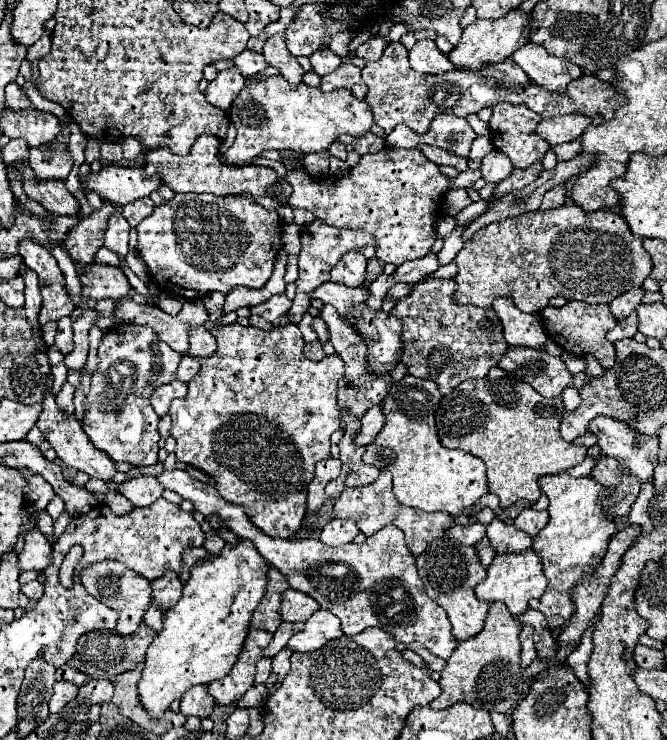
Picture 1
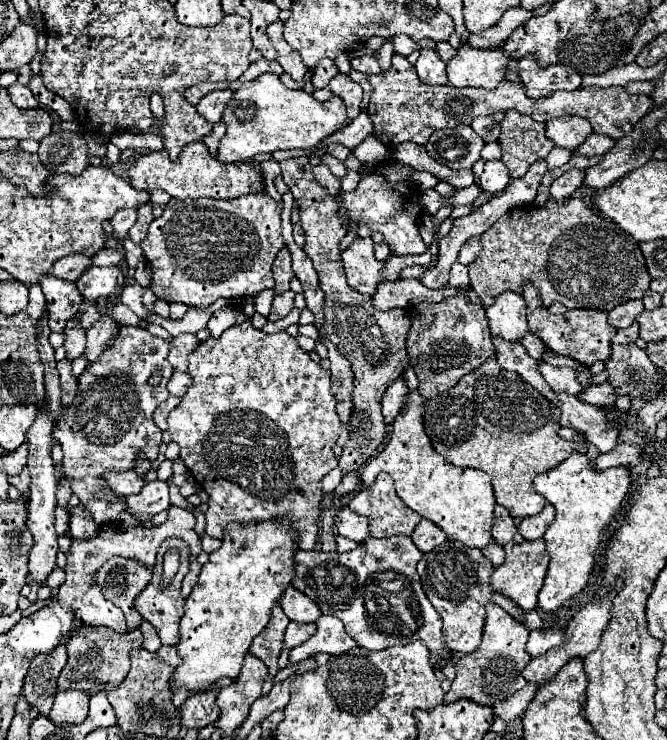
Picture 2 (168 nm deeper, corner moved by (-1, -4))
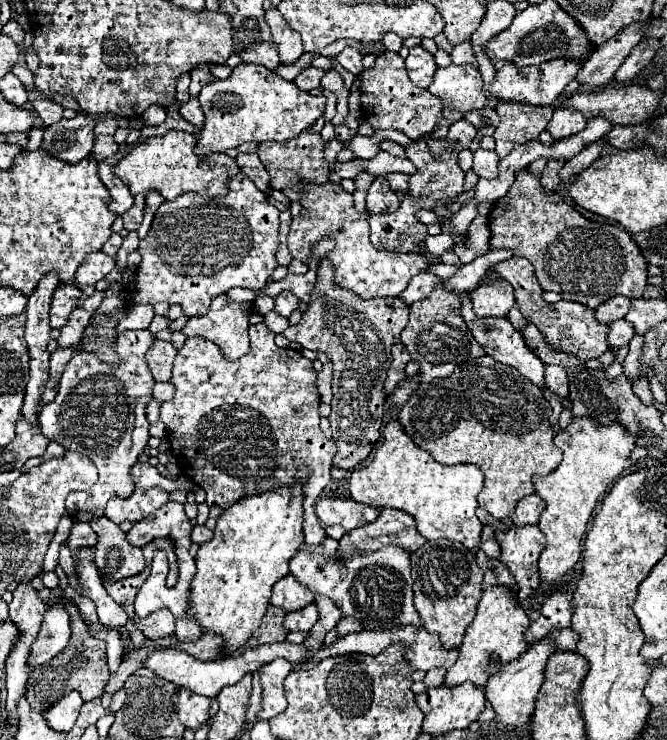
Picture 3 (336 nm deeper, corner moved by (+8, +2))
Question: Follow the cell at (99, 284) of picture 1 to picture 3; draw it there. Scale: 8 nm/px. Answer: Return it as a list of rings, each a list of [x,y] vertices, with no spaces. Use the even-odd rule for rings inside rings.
[[[91,252],[79,266],[75,280],[77,284],[97,284],[115,268],[115,260],[105,252]]]

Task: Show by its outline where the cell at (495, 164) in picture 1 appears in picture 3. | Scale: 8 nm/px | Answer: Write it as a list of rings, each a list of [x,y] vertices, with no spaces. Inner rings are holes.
[[[477,148],[473,152],[473,170],[479,178],[495,178],[497,176],[497,164],[499,164],[499,156],[495,154],[495,150]]]

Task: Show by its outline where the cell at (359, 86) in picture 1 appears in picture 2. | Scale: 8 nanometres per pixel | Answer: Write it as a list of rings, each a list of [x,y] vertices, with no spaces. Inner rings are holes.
[[[338,74],[332,78],[332,82],[328,84],[328,88],[332,90],[332,94],[340,96],[346,104],[348,110],[348,118],[356,118],[360,112],[360,102],[362,102],[362,88],[360,84],[356,84],[348,74]]]

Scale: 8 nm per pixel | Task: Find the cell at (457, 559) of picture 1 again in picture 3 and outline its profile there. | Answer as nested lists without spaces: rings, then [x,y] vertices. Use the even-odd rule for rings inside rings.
[[[429,540],[411,554],[411,574],[413,602],[423,628],[439,634],[445,650],[461,646],[463,634],[473,622],[479,598],[483,594],[483,572],[475,562],[475,550],[467,550],[463,544],[451,540]]]

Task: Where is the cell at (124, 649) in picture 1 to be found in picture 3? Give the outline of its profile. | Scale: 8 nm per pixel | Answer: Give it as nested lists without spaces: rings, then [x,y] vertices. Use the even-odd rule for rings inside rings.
[[[69,604],[67,610],[71,614],[71,640],[69,640],[69,644],[51,662],[35,668],[27,680],[25,696],[27,696],[31,710],[37,714],[43,714],[43,710],[47,710],[55,702],[59,702],[67,692],[73,692],[73,690],[77,690],[83,700],[97,698],[103,694],[103,688],[109,680],[105,642],[97,640],[89,634],[87,624],[83,622],[83,618],[75,606]]]

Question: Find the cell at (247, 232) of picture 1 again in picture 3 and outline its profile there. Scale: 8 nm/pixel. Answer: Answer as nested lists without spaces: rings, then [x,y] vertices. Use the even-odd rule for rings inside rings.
[[[243,172],[229,178],[227,196],[205,198],[187,192],[173,202],[163,202],[147,236],[137,248],[143,260],[136,270],[136,285],[129,292],[129,299],[113,314],[93,318],[79,342],[79,350],[95,354],[101,362],[111,366],[119,366],[119,358],[113,350],[117,324],[131,306],[169,302],[179,304],[189,318],[203,316],[213,298],[225,294],[229,288],[261,290],[277,268],[277,248],[279,210],[267,202],[267,194],[257,190]]]

